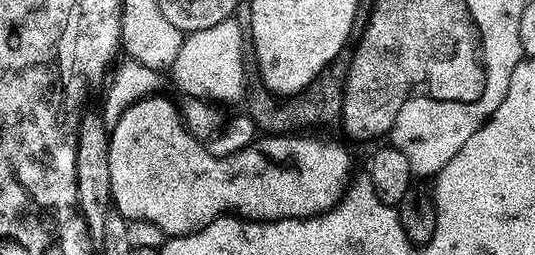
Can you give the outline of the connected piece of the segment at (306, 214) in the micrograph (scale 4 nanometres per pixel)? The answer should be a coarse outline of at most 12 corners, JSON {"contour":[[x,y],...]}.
{"contour":[[178,103],[109,131],[111,206],[167,236],[226,212],[315,218],[355,174],[337,142],[258,137],[216,158]]}

